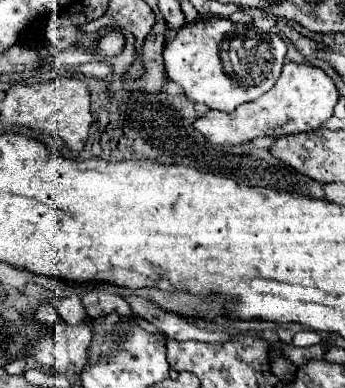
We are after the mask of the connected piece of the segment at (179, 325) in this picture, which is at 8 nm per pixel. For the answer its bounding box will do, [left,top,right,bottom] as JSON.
[127,296,231,344]

